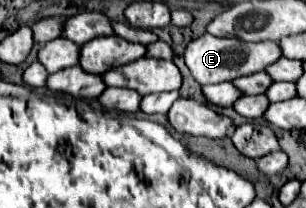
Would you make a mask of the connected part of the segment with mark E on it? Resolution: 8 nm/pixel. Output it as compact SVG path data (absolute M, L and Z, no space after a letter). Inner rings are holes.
M210 33L200 35L198 39L190 41L184 51L184 63L190 69L190 75L200 83L222 83L222 81L234 81L236 77L250 75L256 71L264 71L266 65L280 59L280 47L274 41L258 41L258 43L244 43L234 37L212 37Z

